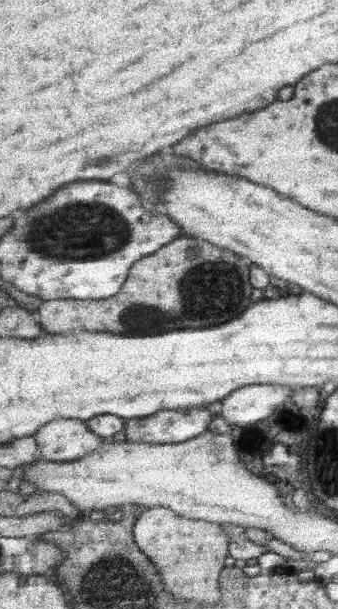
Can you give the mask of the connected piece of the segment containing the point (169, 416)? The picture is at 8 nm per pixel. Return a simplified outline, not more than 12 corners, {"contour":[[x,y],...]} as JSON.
{"contour":[[210,404],[128,420],[126,437],[182,443],[207,432]]}

